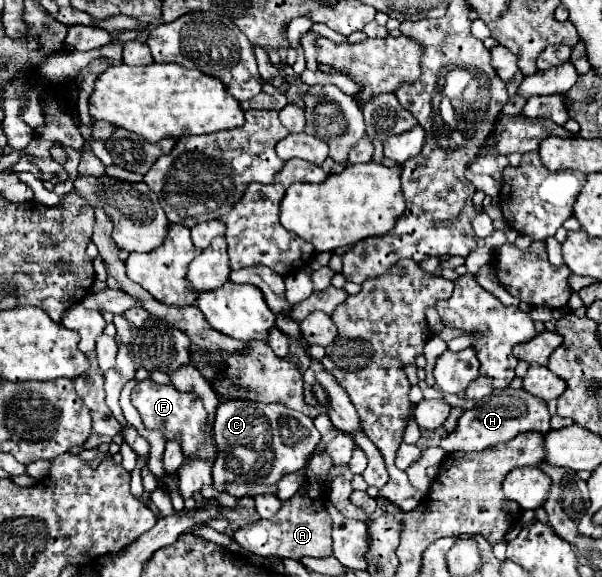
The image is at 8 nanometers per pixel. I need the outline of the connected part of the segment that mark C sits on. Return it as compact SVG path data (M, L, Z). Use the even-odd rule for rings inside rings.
M222 402L214 420L214 442L218 448L212 476L214 486L224 490L224 484L276 484L282 476L302 470L308 458L320 444L320 432L314 422L296 410L286 410L282 404L260 404L260 402ZM260 442L260 456L256 456Z

